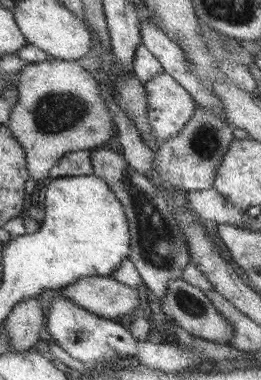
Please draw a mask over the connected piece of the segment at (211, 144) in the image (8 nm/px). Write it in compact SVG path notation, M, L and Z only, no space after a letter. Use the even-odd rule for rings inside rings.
M196 105L194 115L192 119L188 119L188 123L185 123L184 129L178 135L166 139L158 148L154 161L156 173L165 183L181 188L186 193L214 187L216 170L235 138L234 129L232 123L226 123L222 117Z

